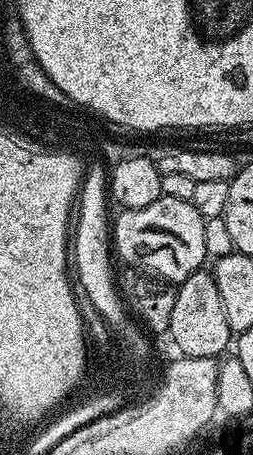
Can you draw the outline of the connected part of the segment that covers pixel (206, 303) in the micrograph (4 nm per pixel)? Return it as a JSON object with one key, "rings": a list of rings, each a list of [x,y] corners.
{"rings":[[[201,269],[190,273],[186,281],[178,284],[175,292],[174,313],[168,315],[166,326],[172,334],[173,345],[180,350],[177,352],[184,357],[216,359],[227,347],[229,350],[234,332],[226,321],[226,308],[222,305],[222,297],[218,294],[218,285],[211,270]]]}

